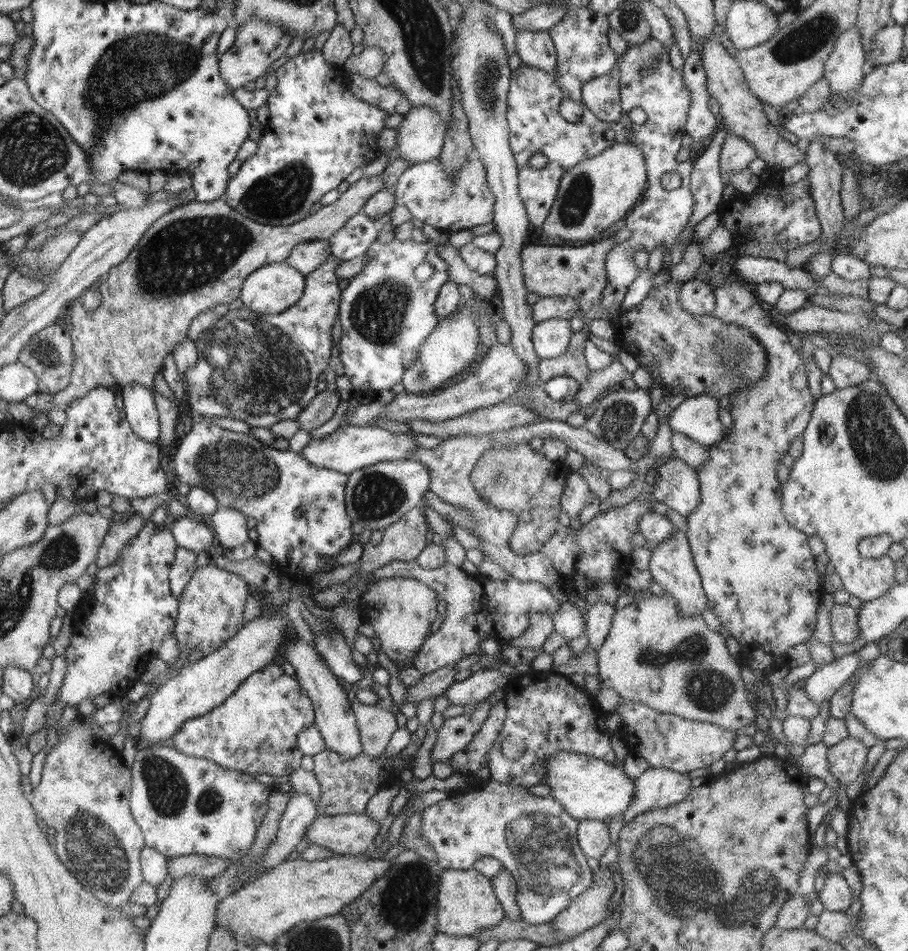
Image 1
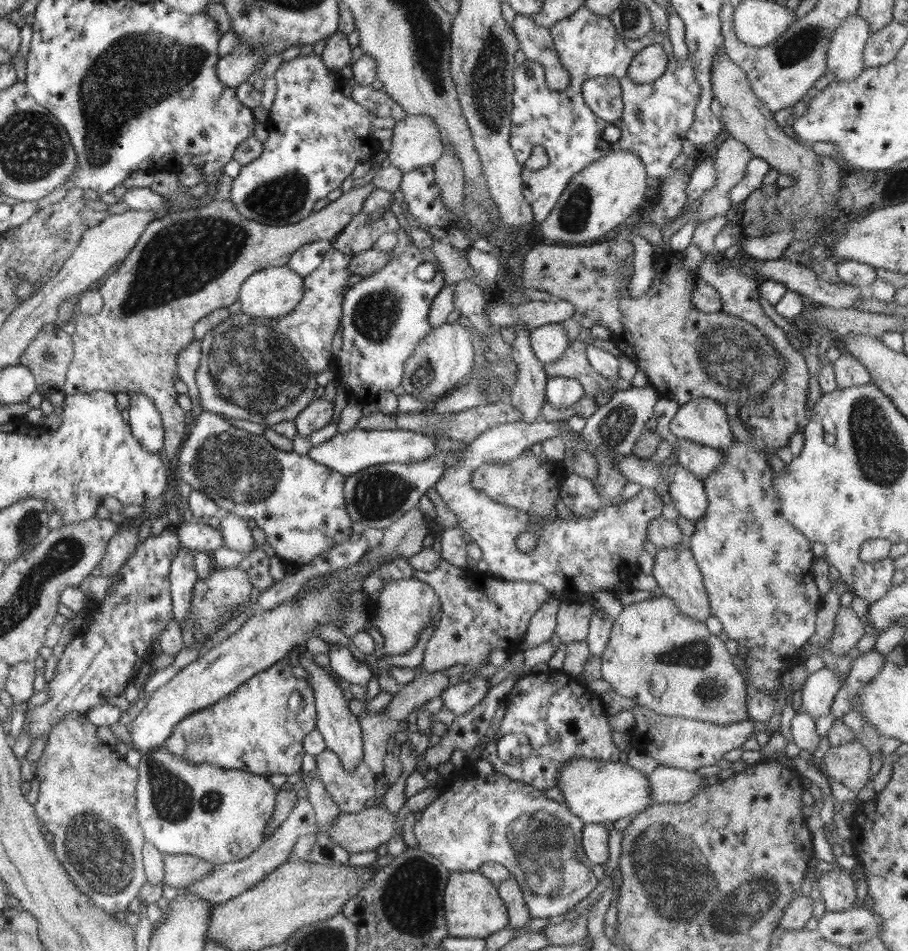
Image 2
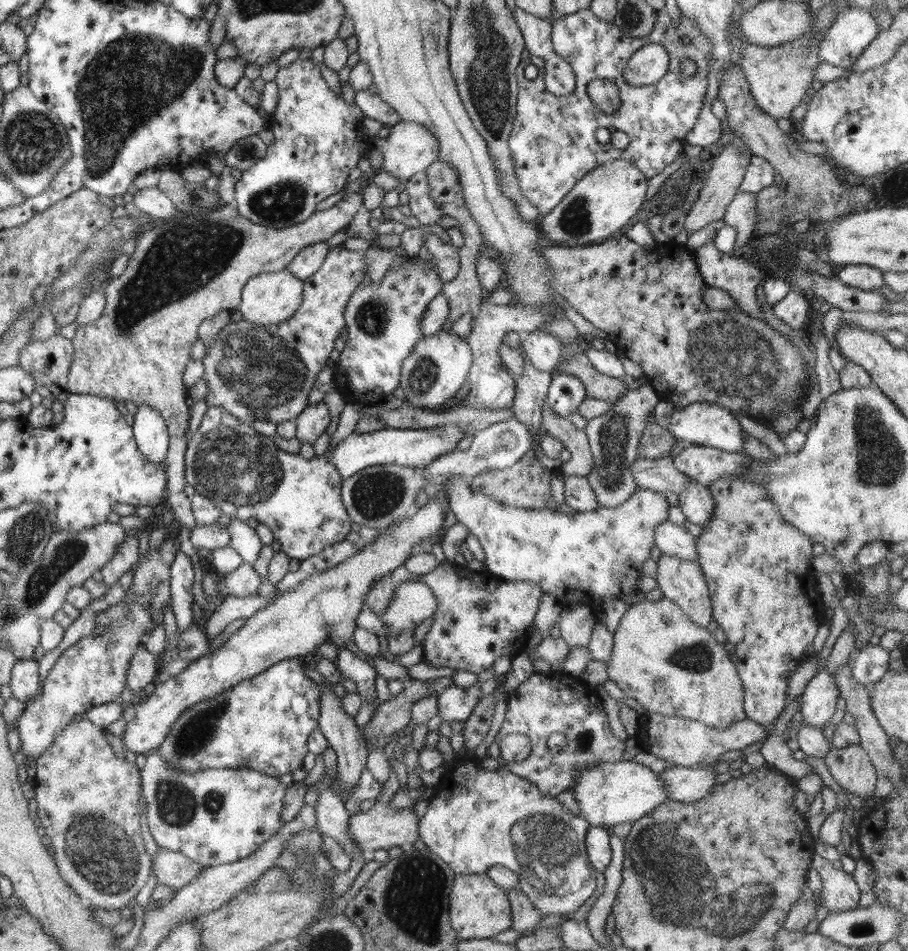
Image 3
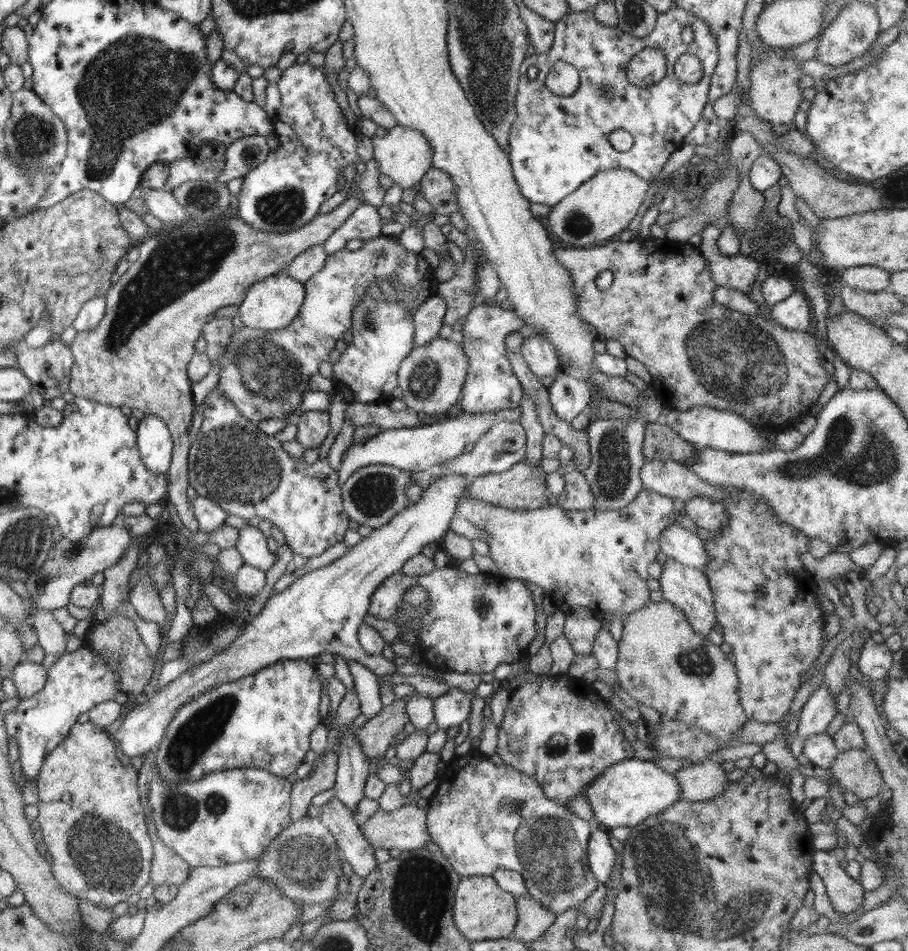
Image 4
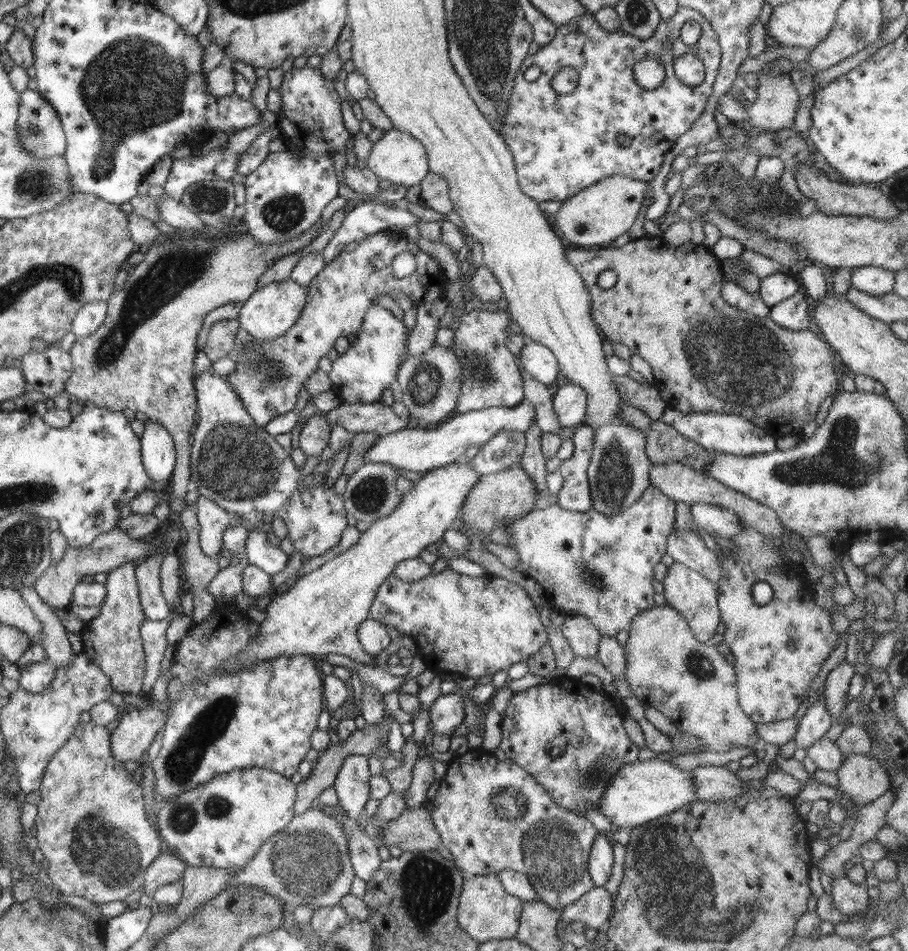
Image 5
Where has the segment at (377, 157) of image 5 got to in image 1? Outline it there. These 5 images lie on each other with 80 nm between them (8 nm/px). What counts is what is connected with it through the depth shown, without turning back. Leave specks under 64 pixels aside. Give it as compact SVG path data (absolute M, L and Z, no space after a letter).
M416 105L403 116L397 131L392 158L402 158L411 165L440 157L447 124L433 108Z

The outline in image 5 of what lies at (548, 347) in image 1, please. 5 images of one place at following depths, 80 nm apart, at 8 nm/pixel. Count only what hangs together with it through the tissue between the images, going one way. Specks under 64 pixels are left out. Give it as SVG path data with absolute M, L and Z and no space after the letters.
M528 340L522 347L518 360L531 377L546 386L561 379L555 354L538 341Z

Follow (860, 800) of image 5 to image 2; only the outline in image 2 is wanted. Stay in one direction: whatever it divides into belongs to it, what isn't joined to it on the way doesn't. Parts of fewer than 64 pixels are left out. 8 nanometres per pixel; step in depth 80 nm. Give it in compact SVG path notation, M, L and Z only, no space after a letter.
M854 740L831 746L824 755L823 764L828 776L857 793L870 780L870 760L868 749Z

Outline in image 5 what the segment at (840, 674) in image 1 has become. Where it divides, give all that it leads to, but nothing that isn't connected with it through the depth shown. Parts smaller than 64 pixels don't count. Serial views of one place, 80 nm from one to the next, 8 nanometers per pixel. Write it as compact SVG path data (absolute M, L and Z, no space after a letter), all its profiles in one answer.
M824 697L810 706L798 721L795 734L797 748L806 750L814 741L820 740L830 730L832 715L826 708Z

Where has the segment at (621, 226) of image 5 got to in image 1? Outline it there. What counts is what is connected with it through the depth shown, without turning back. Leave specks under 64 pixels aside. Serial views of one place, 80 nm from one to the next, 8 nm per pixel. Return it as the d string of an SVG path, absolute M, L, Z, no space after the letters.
M612 144L598 156L582 160L561 176L554 204L541 226L544 234L566 242L594 238L617 220L624 219L641 202L646 186L642 152L632 144Z

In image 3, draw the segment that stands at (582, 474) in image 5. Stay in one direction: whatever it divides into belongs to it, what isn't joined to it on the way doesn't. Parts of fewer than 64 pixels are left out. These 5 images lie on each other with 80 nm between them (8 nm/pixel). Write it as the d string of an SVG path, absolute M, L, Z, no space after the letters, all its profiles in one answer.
M566 476L564 478L565 508L574 512L593 512L598 500L589 484L589 480L582 476Z

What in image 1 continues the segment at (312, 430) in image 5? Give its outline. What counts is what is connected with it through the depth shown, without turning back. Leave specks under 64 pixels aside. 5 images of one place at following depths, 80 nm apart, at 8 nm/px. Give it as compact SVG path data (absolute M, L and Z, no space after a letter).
M320 386L318 394L312 399L312 402L297 416L299 428L310 432L322 426L336 414L336 408L340 401L336 389L331 391Z

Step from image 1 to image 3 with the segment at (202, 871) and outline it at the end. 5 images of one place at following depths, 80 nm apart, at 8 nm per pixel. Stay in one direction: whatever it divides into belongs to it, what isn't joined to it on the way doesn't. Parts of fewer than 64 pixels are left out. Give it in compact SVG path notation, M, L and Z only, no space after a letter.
M158 847L157 855L152 860L152 873L158 884L181 889L192 882L203 869L201 864L192 862L184 853Z

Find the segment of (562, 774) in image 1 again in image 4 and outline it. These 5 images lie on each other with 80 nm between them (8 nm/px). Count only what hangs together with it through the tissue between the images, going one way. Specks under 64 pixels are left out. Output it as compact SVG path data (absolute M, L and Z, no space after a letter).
M635 758L621 760L612 764L602 776L596 777L583 794L593 808L595 825L611 830L617 826L633 827L644 819L665 811L678 799L682 799L680 783L674 774L664 772L650 760Z

